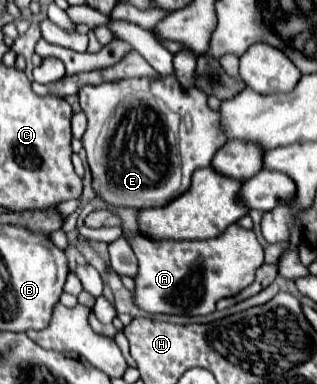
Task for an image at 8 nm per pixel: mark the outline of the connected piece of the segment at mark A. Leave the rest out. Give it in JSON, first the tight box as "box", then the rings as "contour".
{"box":[127,223,263,315],"contour":[[[233,223],[223,235],[205,241],[151,241],[143,235],[127,239],[139,259],[139,275],[135,289],[135,305],[149,313],[173,313],[173,315],[209,315],[215,311],[215,303],[223,297],[237,295],[255,279],[257,267],[263,265],[263,247],[259,245],[253,231],[247,231]]]}

